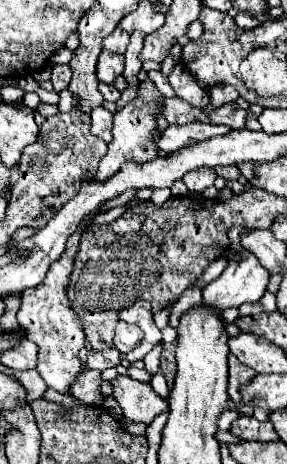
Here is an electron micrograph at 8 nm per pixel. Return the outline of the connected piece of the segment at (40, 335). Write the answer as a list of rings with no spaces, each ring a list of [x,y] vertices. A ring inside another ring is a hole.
[[[97,207],[97,211],[89,213],[83,223],[81,223],[81,231],[77,231],[69,241],[67,241],[67,249],[61,255],[61,259],[57,259],[45,281],[37,287],[29,287],[25,289],[21,295],[21,309],[17,311],[17,319],[19,325],[25,325],[25,329],[29,329],[29,341],[33,341],[39,347],[39,365],[37,371],[43,377],[43,381],[47,383],[47,387],[67,395],[71,391],[71,385],[75,383],[75,379],[81,375],[83,365],[79,361],[79,349],[85,347],[85,333],[83,333],[83,325],[81,319],[77,317],[77,313],[71,309],[69,297],[67,297],[67,287],[69,287],[69,277],[73,271],[73,261],[79,249],[79,239],[83,235],[83,231],[87,229],[87,225],[91,225],[93,217],[101,213],[101,207]]]

